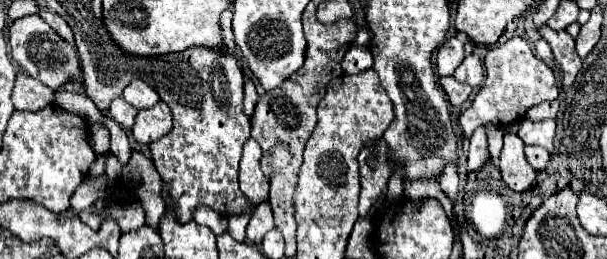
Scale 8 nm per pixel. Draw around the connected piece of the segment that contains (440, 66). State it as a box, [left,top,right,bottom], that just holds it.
[435,37,465,75]

